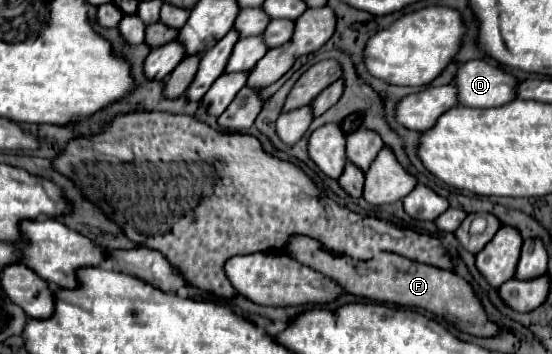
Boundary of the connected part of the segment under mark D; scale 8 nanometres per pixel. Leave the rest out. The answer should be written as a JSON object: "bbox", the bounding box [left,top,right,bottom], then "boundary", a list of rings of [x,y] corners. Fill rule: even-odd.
{"bbox":[454,59,516,107],"boundary":[[[482,59],[468,61],[456,69],[454,87],[460,105],[466,107],[500,107],[514,99],[516,79],[488,65]]]}

